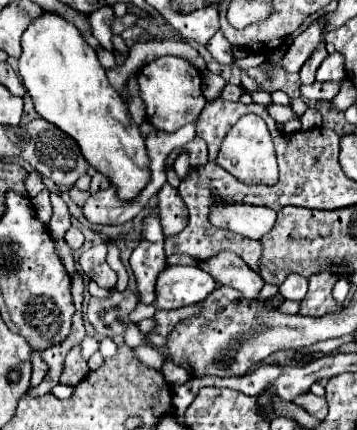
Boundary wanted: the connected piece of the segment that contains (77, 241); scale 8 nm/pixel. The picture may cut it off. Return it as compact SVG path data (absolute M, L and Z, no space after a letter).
M70 227L70 229L66 231L64 239L68 241L68 245L70 245L72 249L80 249L82 243L84 243L84 235L82 235L82 231L80 231L78 227Z

